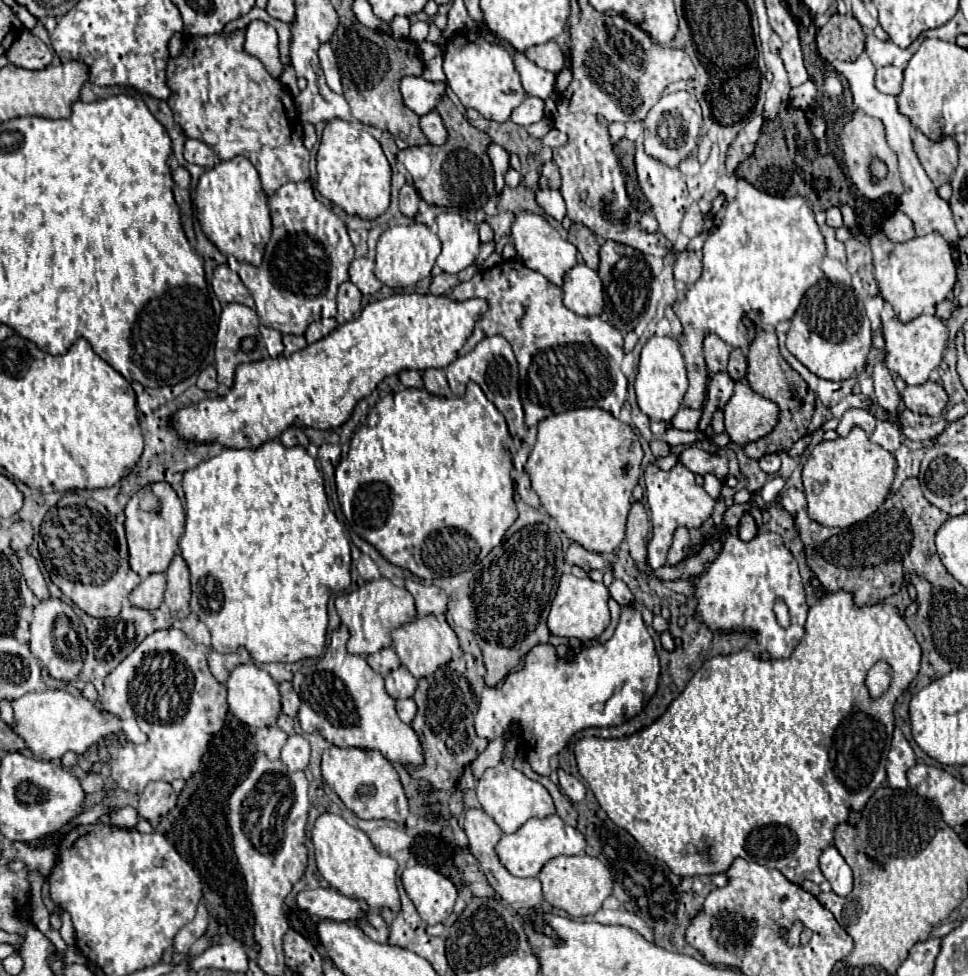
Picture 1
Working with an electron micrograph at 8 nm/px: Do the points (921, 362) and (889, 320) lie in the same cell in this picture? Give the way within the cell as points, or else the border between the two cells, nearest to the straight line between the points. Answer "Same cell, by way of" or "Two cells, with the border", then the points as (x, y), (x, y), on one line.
Same cell, by way of (895, 348)

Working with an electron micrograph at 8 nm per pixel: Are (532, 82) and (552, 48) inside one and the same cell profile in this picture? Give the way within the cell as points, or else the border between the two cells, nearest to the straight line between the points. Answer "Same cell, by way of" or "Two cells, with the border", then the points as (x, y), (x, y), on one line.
Two cells, with the border (524, 52), (533, 63), (556, 76)

